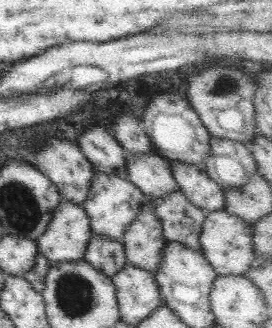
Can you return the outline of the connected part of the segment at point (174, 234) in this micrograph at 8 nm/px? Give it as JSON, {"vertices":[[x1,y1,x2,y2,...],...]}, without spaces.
{"vertices":[[181,190,160,198,155,214,161,220,161,228,166,241,187,245,189,249,202,251,199,234,205,222,205,210,191,204]]}

